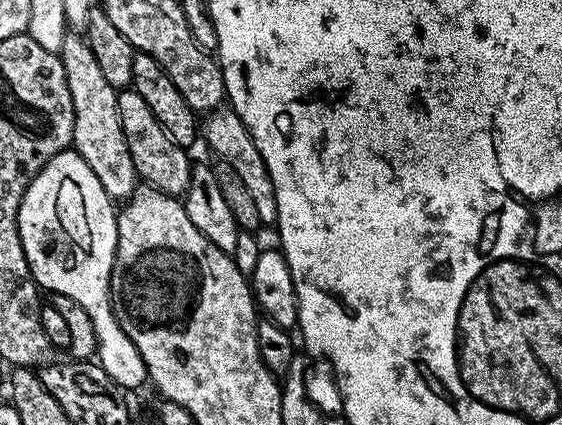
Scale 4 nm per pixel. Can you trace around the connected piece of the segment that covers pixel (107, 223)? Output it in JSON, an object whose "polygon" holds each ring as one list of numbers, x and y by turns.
{"polygon":[[65,148,32,177,32,183,26,188,16,213,16,227,24,249,24,261,28,263,33,282,41,291,48,290,49,295,68,296,75,304,82,306,86,316,94,320,96,354,100,367,121,391,129,392,128,390,138,389,143,382,147,383,149,376,142,356,138,356,138,348,134,348,130,336,126,336,126,332,118,324,116,313,112,311,110,280,118,244,117,213,114,199,106,192,106,188,102,188,90,164,86,164,86,160,82,160,82,156,74,148]]}

